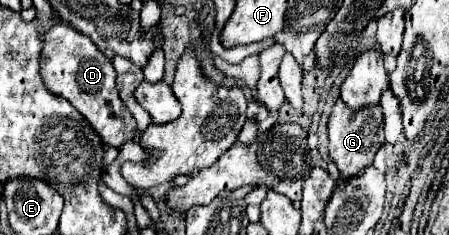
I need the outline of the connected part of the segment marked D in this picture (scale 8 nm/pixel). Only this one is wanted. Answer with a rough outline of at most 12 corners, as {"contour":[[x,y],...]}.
{"contour":[[67,22],[43,38],[41,76],[107,146],[137,124],[111,60]]}

